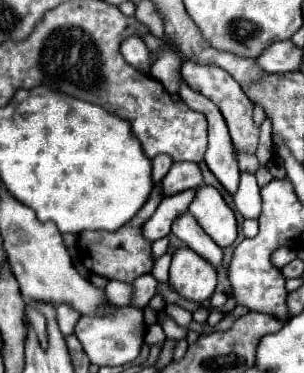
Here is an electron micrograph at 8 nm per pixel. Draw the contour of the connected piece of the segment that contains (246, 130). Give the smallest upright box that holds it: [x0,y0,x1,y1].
[182,61,260,153]

